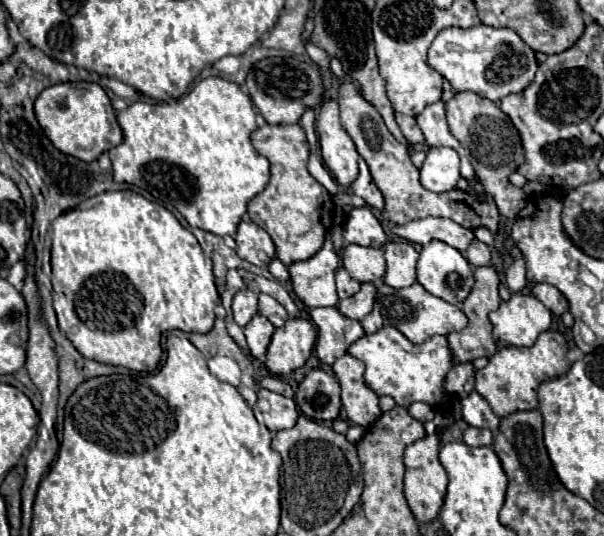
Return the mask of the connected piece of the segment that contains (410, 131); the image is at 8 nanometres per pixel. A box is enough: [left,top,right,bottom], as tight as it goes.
[396,112,424,144]

